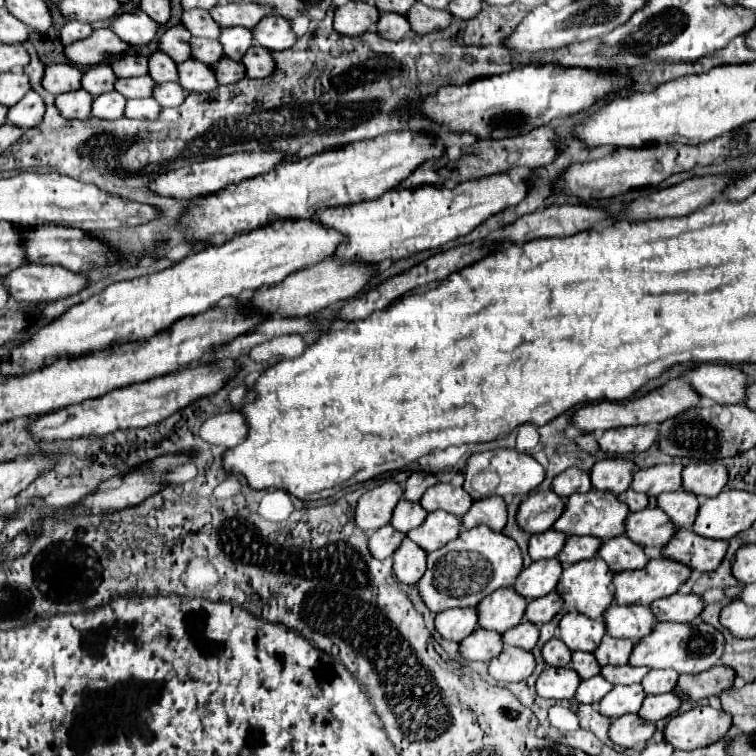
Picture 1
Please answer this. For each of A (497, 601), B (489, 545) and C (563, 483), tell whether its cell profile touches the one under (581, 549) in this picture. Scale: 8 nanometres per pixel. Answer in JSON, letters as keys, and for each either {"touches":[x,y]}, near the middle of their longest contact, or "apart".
{"A":"apart","B":"apart","C":"apart"}

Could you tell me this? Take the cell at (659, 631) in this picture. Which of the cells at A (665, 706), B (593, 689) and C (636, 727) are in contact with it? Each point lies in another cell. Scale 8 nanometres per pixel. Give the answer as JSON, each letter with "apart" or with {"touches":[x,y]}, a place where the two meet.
{"A":"apart","B":"apart","C":"apart"}

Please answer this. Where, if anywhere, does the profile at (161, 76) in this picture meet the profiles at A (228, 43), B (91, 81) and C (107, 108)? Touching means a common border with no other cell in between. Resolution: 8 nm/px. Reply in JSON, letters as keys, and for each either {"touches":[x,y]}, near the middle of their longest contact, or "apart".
{"A":"apart","B":"apart","C":"apart"}

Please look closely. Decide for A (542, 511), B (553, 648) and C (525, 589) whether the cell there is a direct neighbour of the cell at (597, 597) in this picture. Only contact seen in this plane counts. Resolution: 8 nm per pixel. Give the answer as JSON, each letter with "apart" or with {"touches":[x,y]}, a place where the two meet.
{"A":"apart","B":"apart","C":{"touches":[558,580]}}

